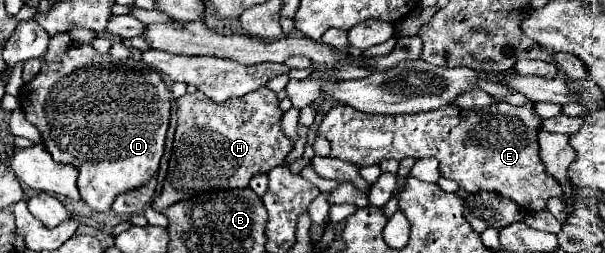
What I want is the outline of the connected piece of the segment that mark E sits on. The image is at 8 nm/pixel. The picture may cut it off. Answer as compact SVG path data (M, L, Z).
M495 101L483 109L469 109L469 115L455 105L415 115L367 115L337 105L323 117L317 133L329 141L329 157L355 163L357 167L377 165L385 159L435 157L441 177L457 181L469 193L495 191L513 199L529 213L543 211L547 201L557 197L565 203L565 213L571 215L571 201L565 197L563 187L545 173L539 159L539 129L541 117L535 113L531 101L519 107Z

